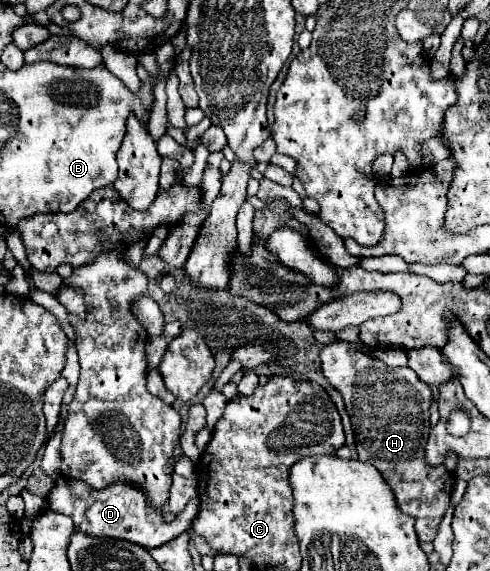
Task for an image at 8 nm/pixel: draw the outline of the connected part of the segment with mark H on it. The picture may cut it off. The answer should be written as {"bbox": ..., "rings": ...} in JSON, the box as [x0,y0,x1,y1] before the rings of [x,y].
{"bbox":[321,342,455,542],"rings":[[[333,342],[321,348],[321,370],[325,378],[341,392],[347,412],[353,422],[353,432],[355,432],[355,444],[359,452],[361,462],[373,464],[391,490],[395,492],[397,506],[405,514],[417,516],[415,528],[417,536],[421,542],[433,542],[437,536],[437,526],[449,506],[451,500],[451,490],[455,484],[455,476],[445,468],[445,466],[427,466],[425,462],[425,444],[429,438],[429,406],[431,406],[431,388],[423,384],[411,368],[391,368],[385,366],[379,358],[369,356],[367,352],[361,352],[353,348],[349,342]]]}

